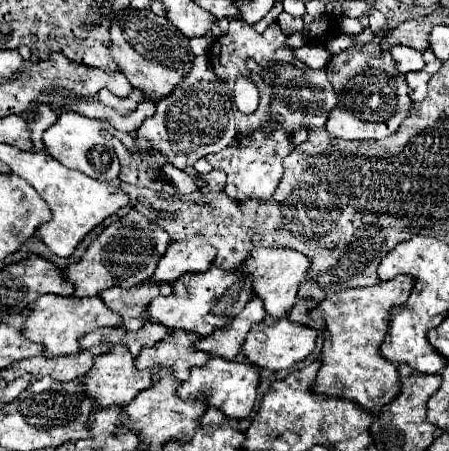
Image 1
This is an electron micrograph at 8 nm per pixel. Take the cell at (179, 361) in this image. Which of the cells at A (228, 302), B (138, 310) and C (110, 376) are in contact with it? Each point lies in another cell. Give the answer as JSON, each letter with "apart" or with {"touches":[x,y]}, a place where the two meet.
{"A":{"touches":[187,330]},"B":"apart","C":{"touches":[145,368]}}

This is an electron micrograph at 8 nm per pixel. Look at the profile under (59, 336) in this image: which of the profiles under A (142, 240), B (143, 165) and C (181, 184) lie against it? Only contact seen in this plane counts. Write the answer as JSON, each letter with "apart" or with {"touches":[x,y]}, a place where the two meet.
{"A":{"touches":[85,296]},"B":"apart","C":"apart"}

